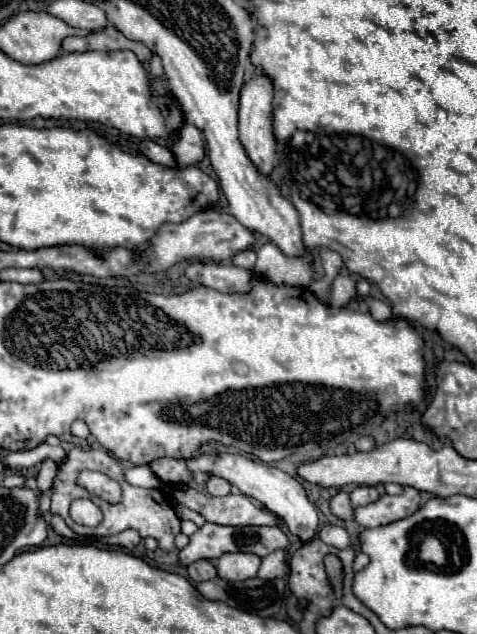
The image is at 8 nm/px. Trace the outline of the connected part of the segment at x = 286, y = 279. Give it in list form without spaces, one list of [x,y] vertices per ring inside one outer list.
[[[266,242],[258,248],[258,260],[254,272],[262,276],[266,282],[274,286],[300,286],[306,288],[312,280],[310,274],[312,254],[308,252],[304,258],[286,258],[276,244]]]

